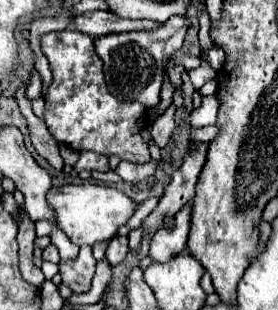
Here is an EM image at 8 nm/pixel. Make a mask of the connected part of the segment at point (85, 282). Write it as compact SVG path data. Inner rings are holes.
M82 247L76 259L60 263L62 283L70 287L74 293L86 293L90 289L94 269L96 269L96 259L92 255L92 247Z

